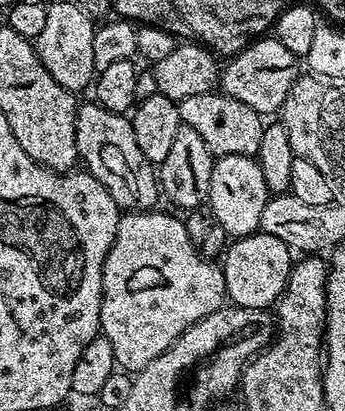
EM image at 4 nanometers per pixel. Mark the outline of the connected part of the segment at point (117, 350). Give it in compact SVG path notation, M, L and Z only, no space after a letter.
M126 212L119 217L118 231L114 237L114 242L110 246L108 256L104 260L102 269L102 324L101 333L112 344L114 361L123 371L137 372L142 370L156 357L160 357L188 327L196 324L202 317L209 313L216 312L222 308L227 301L226 297L226 277L221 265L216 261L209 262L200 251L194 247L194 238L190 235L190 230L178 218L173 218L170 214L158 214L159 212Z

